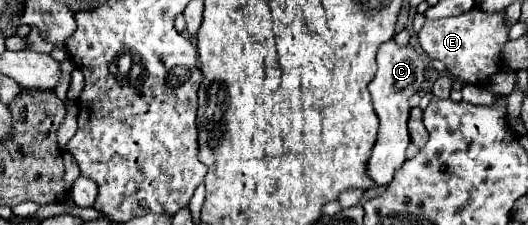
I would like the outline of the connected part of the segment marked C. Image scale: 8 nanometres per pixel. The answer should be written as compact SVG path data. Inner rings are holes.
M395 41L383 43L377 53L377 75L369 83L369 93L373 99L373 109L379 117L379 133L375 147L371 151L371 157L367 161L367 175L373 179L375 187L387 185L393 179L393 173L405 163L405 151L409 145L409 131L407 131L407 119L409 119L409 97L421 89L421 83L425 79L427 61L425 55L413 47L405 45L399 47Z

